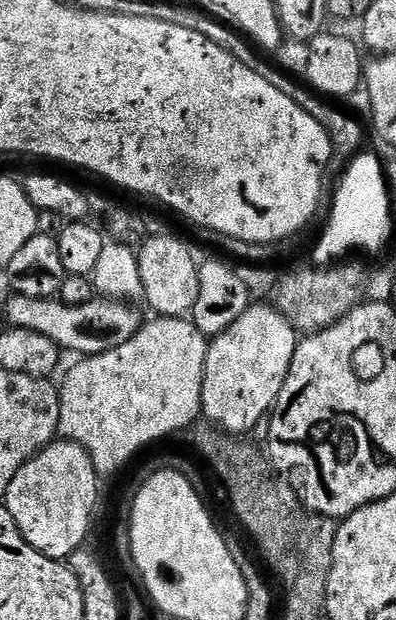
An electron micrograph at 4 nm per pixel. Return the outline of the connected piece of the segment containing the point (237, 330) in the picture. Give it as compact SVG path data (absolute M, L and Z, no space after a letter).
M252 303L218 337L213 338L206 346L206 366L204 367L204 383L202 384L202 413L211 425L231 435L246 435L249 429L263 424L264 418L273 410L278 402L280 391L286 382L288 371L292 367L292 359L296 355L296 347L300 340L299 330L285 315L269 303Z

